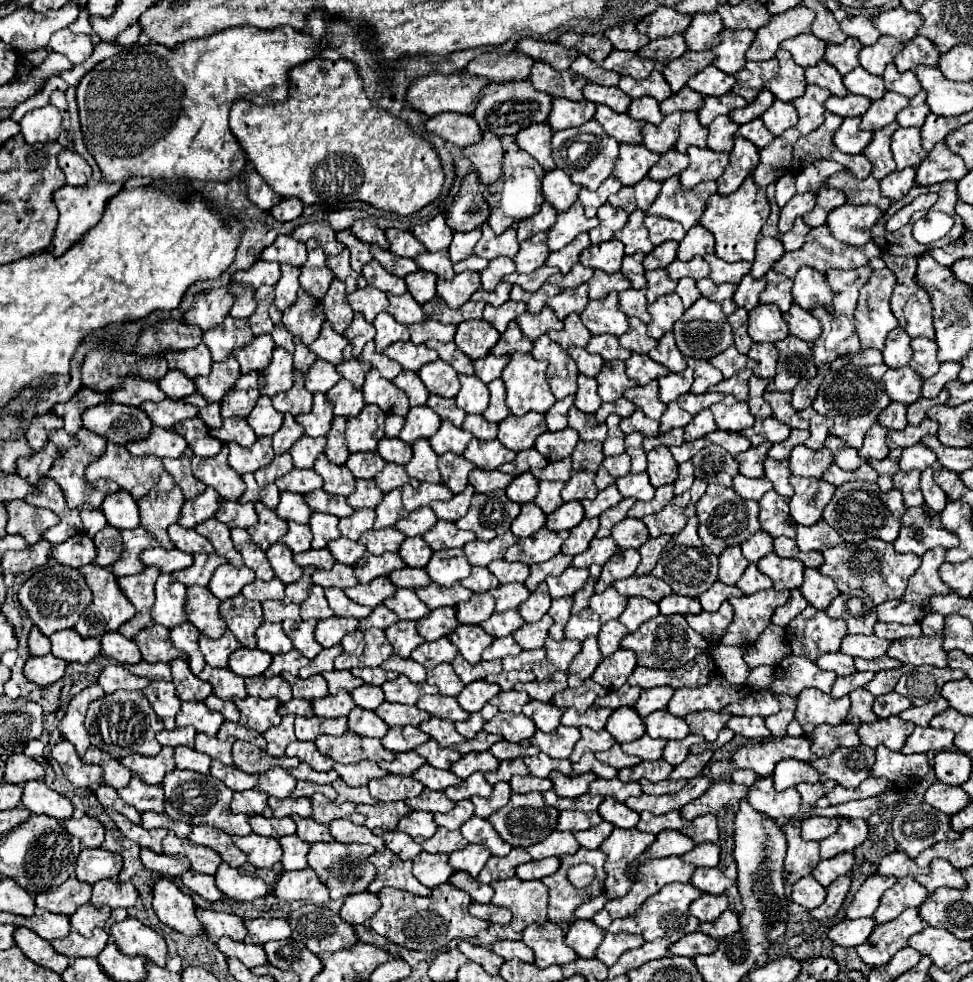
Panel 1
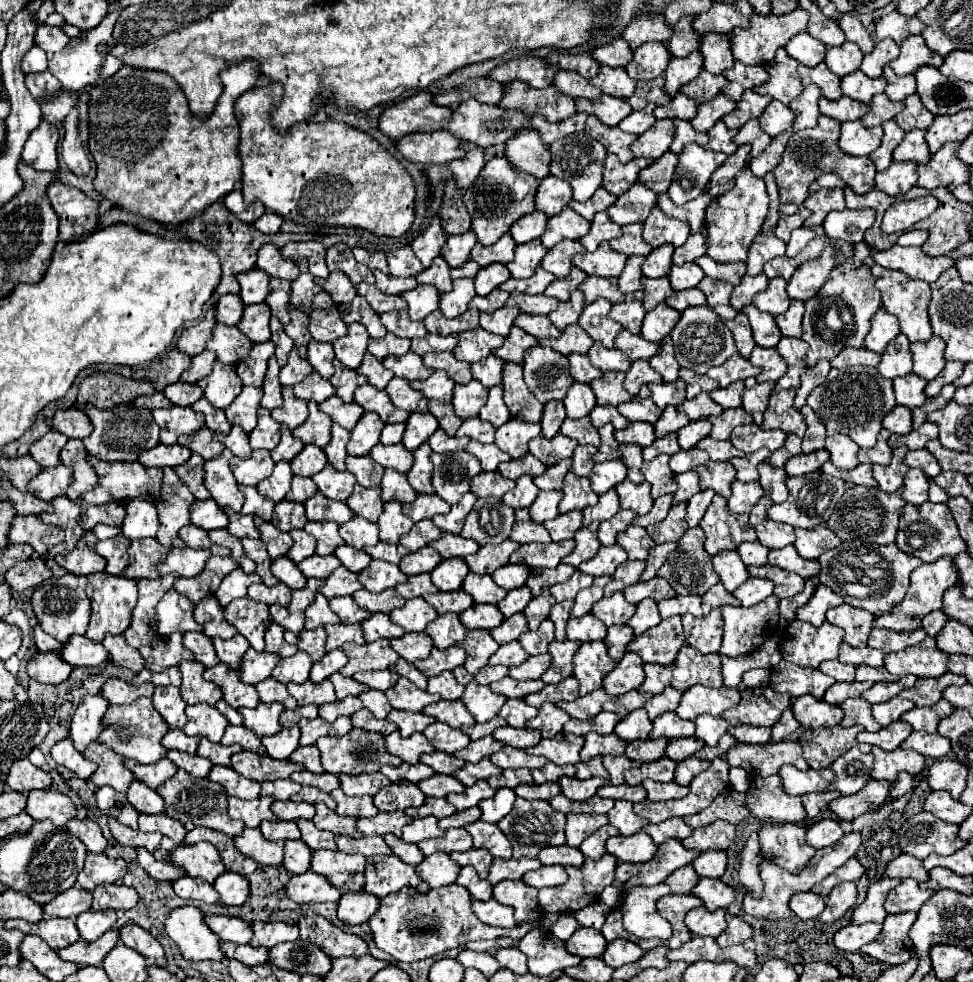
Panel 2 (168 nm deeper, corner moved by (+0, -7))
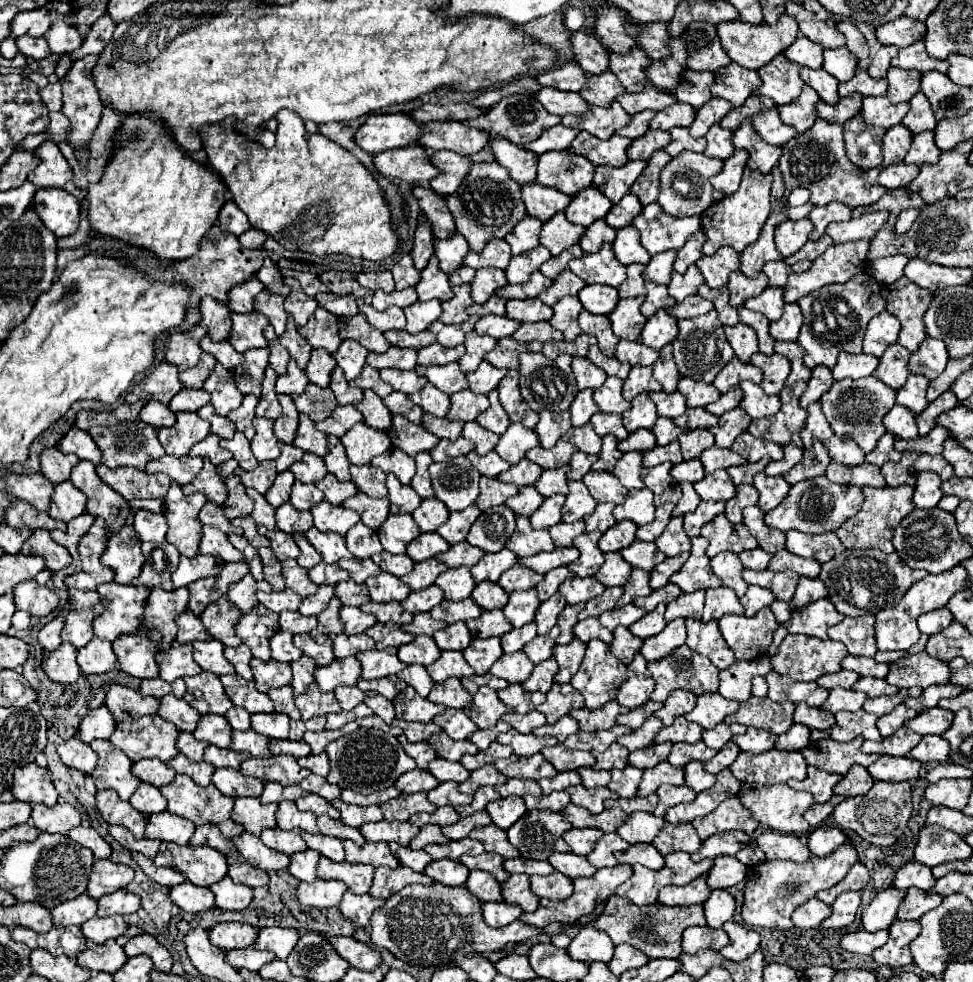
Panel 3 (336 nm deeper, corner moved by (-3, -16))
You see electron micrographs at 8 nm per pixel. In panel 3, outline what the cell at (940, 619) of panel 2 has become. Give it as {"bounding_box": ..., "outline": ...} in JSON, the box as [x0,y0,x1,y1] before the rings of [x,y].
{"bounding_box":[917,608,953,636],"outline":[[[941,608],[939,612],[929,612],[929,614],[923,614],[919,616],[917,624],[919,624],[919,630],[927,636],[931,634],[937,634],[937,632],[943,632],[949,624],[953,622],[953,616],[947,608]]]}

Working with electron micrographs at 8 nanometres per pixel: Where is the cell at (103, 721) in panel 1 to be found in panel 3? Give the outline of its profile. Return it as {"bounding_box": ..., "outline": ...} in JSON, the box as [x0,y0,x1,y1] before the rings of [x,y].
{"bounding_box":[109,714,179,762],"outline":[[[159,714],[143,716],[133,722],[119,722],[113,736],[109,738],[113,746],[121,748],[131,762],[143,758],[159,758],[161,762],[169,762],[177,756],[175,740],[179,730],[159,718]]]}

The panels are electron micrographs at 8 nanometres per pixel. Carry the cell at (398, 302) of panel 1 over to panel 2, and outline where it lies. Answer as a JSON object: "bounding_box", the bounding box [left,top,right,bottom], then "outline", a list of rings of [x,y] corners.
{"bounding_box":[380,311,428,337],"outline":[[[392,311],[392,313],[384,313],[380,315],[382,325],[386,327],[388,333],[394,333],[396,337],[424,337],[428,331],[424,327],[422,321],[410,321],[406,311]]]}

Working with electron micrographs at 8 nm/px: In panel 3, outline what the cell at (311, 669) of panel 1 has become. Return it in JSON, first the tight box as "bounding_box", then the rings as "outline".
{"bounding_box":[315,658,361,692],"outline":[[[343,658],[343,660],[333,660],[329,666],[317,668],[315,670],[315,684],[319,686],[321,692],[335,690],[339,686],[353,686],[359,680],[361,666],[357,666],[357,658]]]}

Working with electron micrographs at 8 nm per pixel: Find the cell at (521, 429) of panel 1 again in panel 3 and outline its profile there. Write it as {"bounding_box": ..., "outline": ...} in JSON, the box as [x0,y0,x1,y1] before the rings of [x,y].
{"bounding_box":[495,424,539,464],"outline":[[[511,424],[507,432],[499,438],[495,452],[509,464],[519,464],[527,450],[539,446],[539,436],[535,430],[523,428],[523,424]]]}

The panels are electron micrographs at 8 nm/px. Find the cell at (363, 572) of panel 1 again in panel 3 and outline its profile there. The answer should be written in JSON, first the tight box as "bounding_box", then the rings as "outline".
{"bounding_box":[367,572,411,602],"outline":[[[381,572],[379,576],[373,576],[369,578],[367,582],[367,588],[369,588],[369,596],[373,602],[391,602],[391,600],[405,600],[411,592],[411,588],[407,584],[403,584],[397,576],[393,574],[385,574]]]}

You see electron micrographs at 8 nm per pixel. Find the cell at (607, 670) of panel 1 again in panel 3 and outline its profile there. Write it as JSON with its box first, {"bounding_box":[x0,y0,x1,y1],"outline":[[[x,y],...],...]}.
{"bounding_box":[615,654,653,708],"outline":[[[635,654],[633,662],[627,666],[627,680],[617,688],[615,700],[627,708],[637,708],[649,700],[653,692],[653,680],[647,672],[647,662],[641,654]]]}

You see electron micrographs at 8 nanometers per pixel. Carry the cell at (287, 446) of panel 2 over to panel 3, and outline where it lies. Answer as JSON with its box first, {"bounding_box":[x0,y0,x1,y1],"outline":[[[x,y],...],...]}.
{"bounding_box":[275,442,303,472],"outline":[[[281,442],[281,456],[275,460],[277,462],[277,472],[283,472],[283,470],[289,470],[289,466],[297,460],[303,458],[303,450],[301,448],[295,448],[293,444],[285,444]]]}

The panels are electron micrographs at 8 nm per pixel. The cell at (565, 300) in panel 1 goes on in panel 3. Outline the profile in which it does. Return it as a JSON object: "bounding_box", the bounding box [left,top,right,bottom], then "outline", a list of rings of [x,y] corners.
{"bounding_box":[549,296,583,342],"outline":[[[565,296],[563,300],[559,300],[559,304],[553,306],[555,314],[549,322],[553,328],[557,328],[565,334],[565,340],[571,342],[581,334],[581,330],[577,326],[577,316],[581,310],[583,310],[583,306],[577,296]]]}

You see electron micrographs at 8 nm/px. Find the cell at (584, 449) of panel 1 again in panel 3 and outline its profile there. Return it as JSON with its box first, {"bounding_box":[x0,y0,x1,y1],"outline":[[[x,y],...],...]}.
{"bounding_box":[569,452,597,480],"outline":[[[575,452],[573,458],[571,458],[571,472],[569,472],[569,480],[581,480],[589,470],[591,470],[591,464],[597,460],[597,456],[591,456],[591,454],[585,454],[585,452]]]}

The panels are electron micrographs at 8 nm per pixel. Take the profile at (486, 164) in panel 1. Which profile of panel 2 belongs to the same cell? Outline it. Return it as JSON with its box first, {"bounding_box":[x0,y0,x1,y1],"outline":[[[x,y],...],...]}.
{"bounding_box":[448,143,486,189],"outline":[[[464,143],[462,149],[466,151],[466,155],[462,159],[456,159],[456,161],[448,163],[448,169],[452,171],[458,189],[470,187],[476,181],[476,177],[480,175],[482,167],[486,165],[484,151],[480,147],[472,145],[472,143]]]}

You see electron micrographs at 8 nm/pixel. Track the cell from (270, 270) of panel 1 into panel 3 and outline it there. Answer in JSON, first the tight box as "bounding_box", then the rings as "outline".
{"bounding_box":[229,278,265,312],"outline":[[[251,278],[251,280],[245,280],[237,286],[231,288],[229,292],[229,308],[233,312],[253,312],[255,310],[255,296],[263,290],[265,286],[259,284],[257,278]]]}

